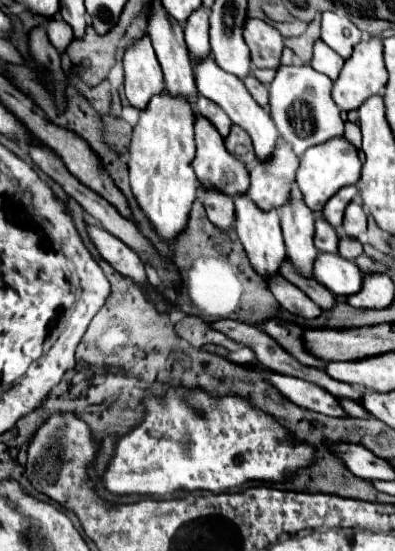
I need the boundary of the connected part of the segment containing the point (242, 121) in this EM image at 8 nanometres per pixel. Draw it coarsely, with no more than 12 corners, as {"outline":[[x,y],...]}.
{"outline":[[211,63],[195,67],[199,95],[243,127],[259,161],[277,131],[243,81]]}

